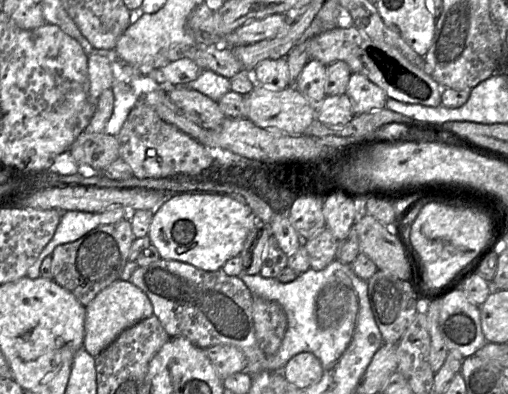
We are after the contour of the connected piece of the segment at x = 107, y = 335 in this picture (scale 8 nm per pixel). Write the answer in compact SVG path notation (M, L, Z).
M117 280L102 290L85 307L84 349L94 358L100 355L125 329L151 317L153 306L147 295L129 280Z

